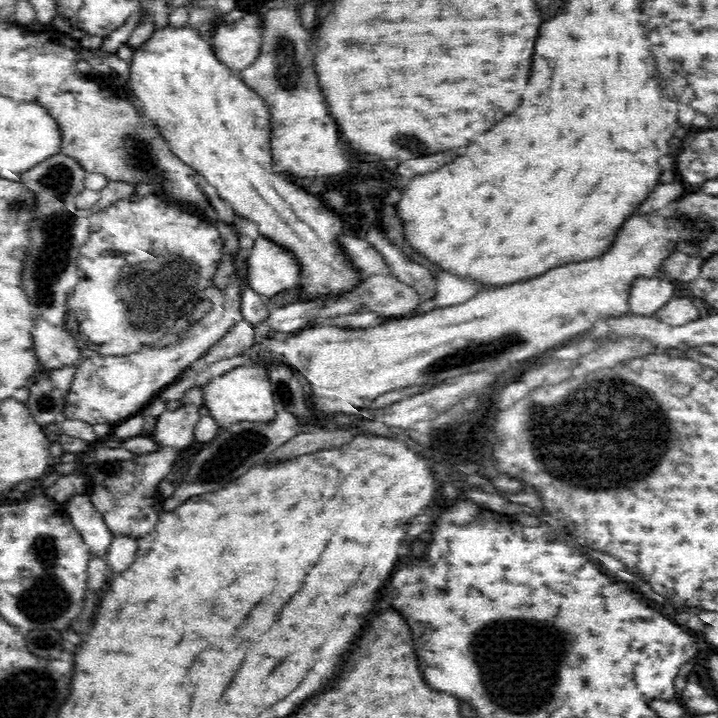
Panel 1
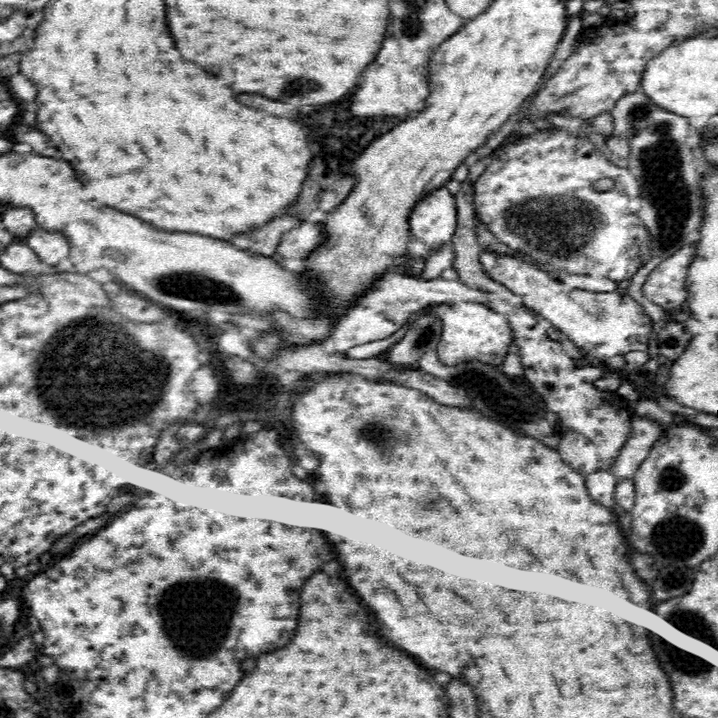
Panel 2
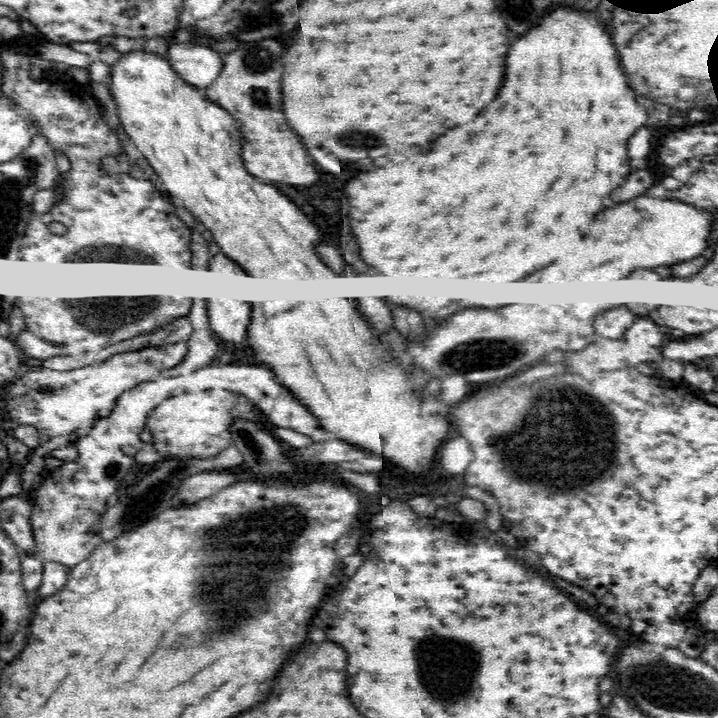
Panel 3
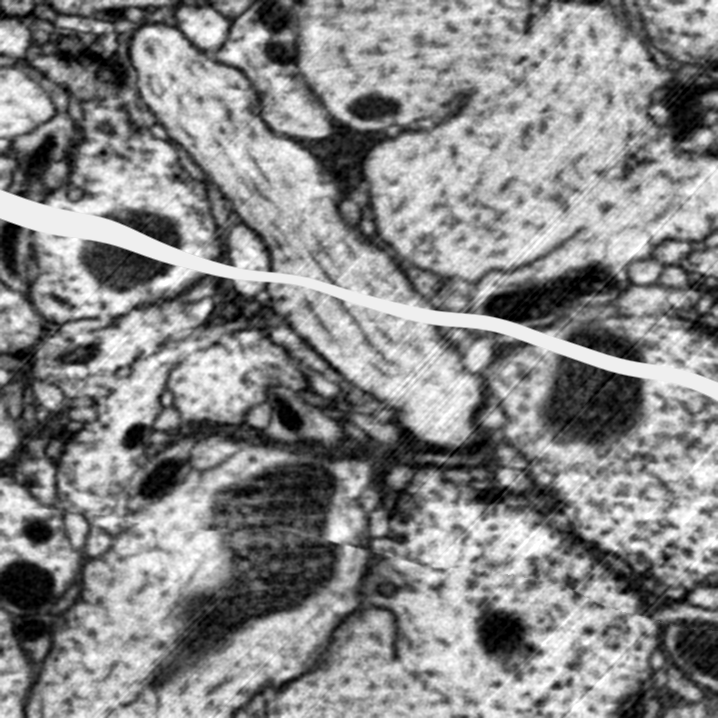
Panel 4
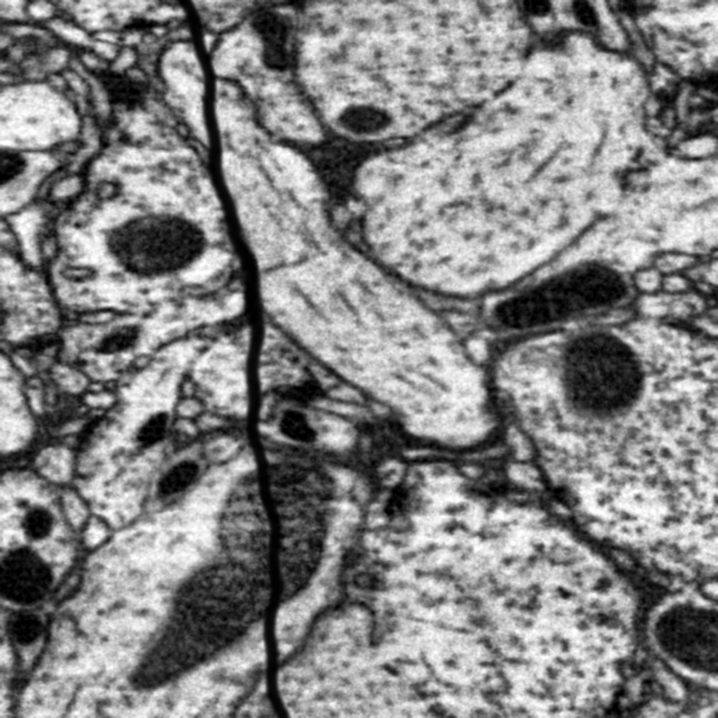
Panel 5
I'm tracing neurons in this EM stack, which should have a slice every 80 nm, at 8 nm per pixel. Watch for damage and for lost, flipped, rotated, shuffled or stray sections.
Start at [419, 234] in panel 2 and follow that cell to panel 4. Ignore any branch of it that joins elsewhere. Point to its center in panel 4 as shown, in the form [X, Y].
[248, 255]

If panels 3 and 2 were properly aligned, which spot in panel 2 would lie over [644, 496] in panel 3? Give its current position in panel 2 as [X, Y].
[7, 441]

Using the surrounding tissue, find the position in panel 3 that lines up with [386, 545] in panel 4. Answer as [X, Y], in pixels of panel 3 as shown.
[355, 590]

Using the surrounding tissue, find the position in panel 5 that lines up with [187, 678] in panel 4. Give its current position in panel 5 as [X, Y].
[191, 667]

